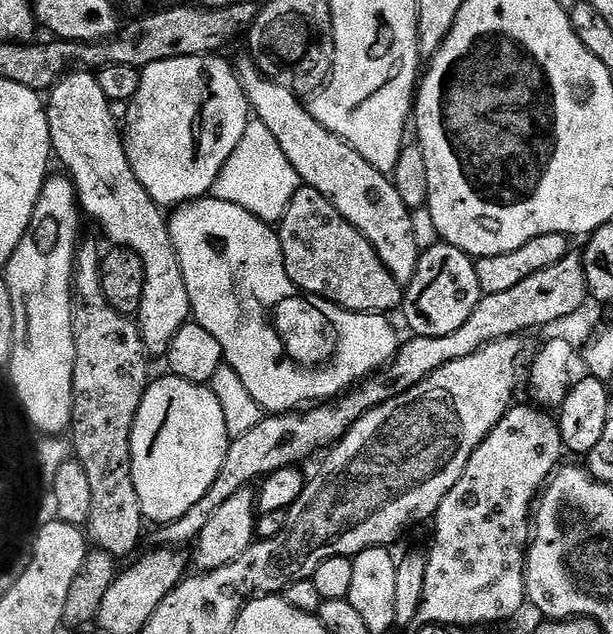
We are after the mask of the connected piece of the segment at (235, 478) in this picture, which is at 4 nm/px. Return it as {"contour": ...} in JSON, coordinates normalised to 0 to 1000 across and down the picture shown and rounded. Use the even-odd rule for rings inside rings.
{"contour":[[[931,397],[923,407],[912,410],[912,416],[899,416],[899,423],[892,423],[886,429],[873,429],[873,435],[860,435],[860,442],[840,448],[840,454],[832,454],[829,461],[808,461],[786,467],[781,479],[775,479],[775,492],[768,492],[762,511],[754,511],[749,524],[736,524],[736,530],[669,532],[669,539],[662,546],[659,541],[649,550],[641,569],[628,582],[615,585],[613,590],[604,590],[574,615],[564,615],[555,628],[538,632],[535,637],[517,637],[509,644],[493,645],[489,650],[429,656],[423,662],[423,669],[416,669],[416,675],[408,675],[403,681],[396,681],[396,688],[375,696],[370,719],[364,726],[364,738],[357,738],[357,751],[351,751],[351,763],[344,763],[344,770],[338,770],[338,782],[331,782],[331,789],[325,789],[325,795],[318,795],[318,801],[312,801],[312,808],[299,808],[299,814],[292,814],[292,820],[258,828],[251,834],[256,836],[250,842],[251,852],[256,853],[251,856],[263,864],[302,864],[307,855],[308,860],[320,856],[331,833],[338,833],[344,814],[351,814],[352,804],[369,789],[377,789],[377,782],[383,782],[383,776],[411,768],[413,759],[418,762],[421,757],[431,757],[462,738],[485,735],[496,722],[504,722],[509,716],[520,715],[519,718],[522,718],[525,713],[535,711],[556,696],[556,691],[600,647],[610,647],[612,642],[638,632],[649,621],[677,612],[688,599],[703,595],[716,580],[723,580],[742,568],[755,568],[755,562],[768,562],[775,555],[781,555],[796,539],[847,530],[853,527],[853,521],[869,521],[874,514],[896,514],[900,508],[915,508],[920,502],[931,500],[953,476],[958,476],[959,470],[961,456],[954,440],[953,405],[946,399]]]}

